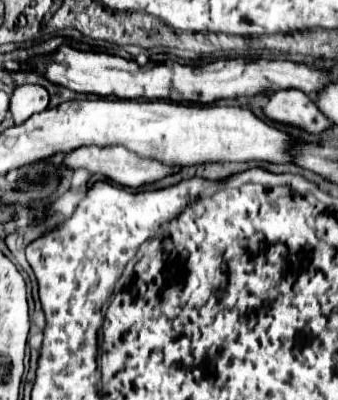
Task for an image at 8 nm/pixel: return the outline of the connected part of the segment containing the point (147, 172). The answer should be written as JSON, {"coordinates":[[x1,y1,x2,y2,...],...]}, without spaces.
{"coordinates":[[81,147,81,149,73,149,71,153,65,155,65,167,69,167,69,169,85,169,89,173,105,175,111,181,115,181,119,185,125,185,125,187,131,187,131,189,137,189,143,183,151,183,151,181,163,179,163,177,179,171,179,169,167,167,167,165,163,165,159,161,137,157,135,153,131,153,131,151,123,149,123,147,103,147,103,149,99,149,99,147]]}

